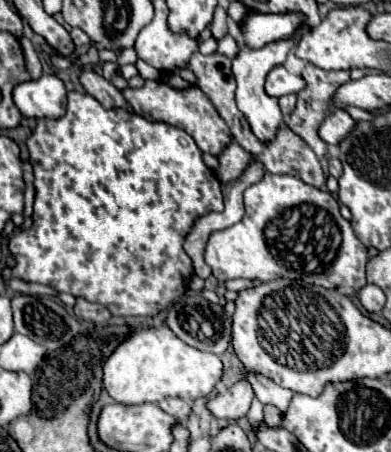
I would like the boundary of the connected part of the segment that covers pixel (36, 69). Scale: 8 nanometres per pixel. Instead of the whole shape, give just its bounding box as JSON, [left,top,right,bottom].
[20,37,42,79]

